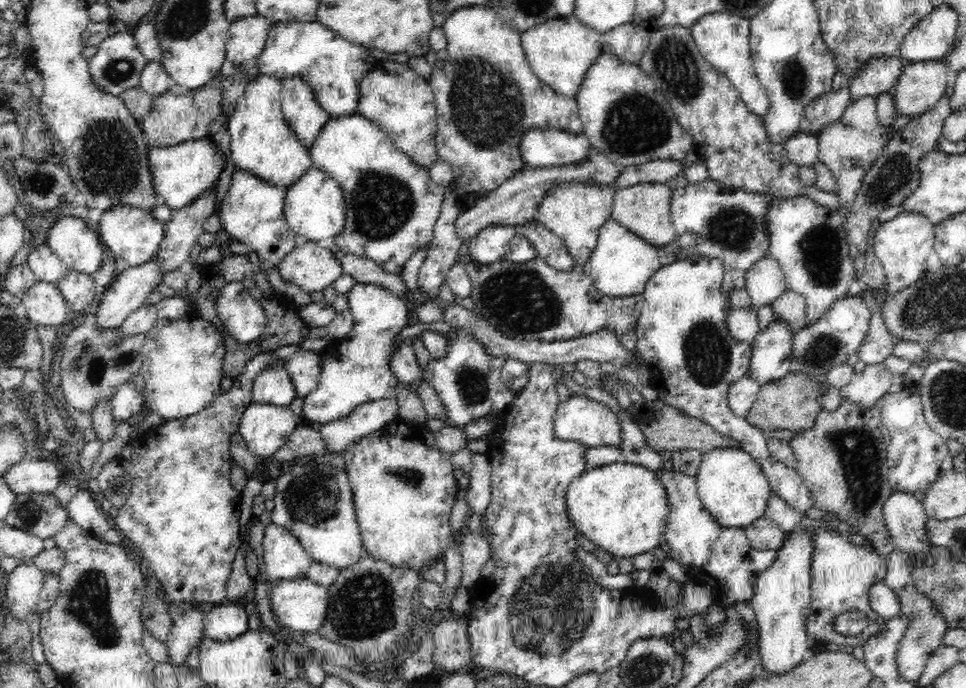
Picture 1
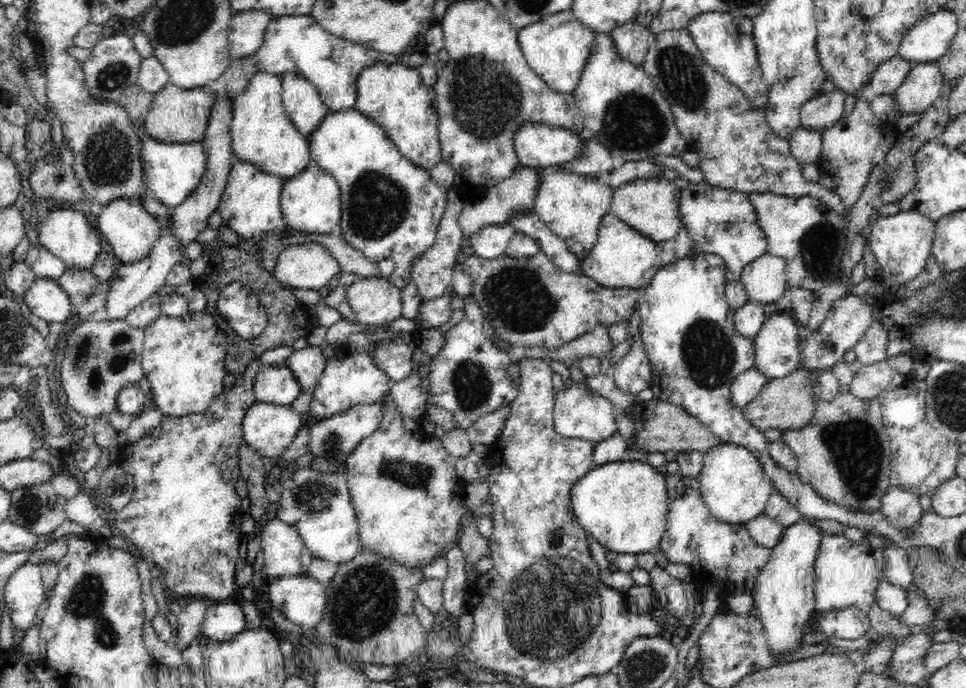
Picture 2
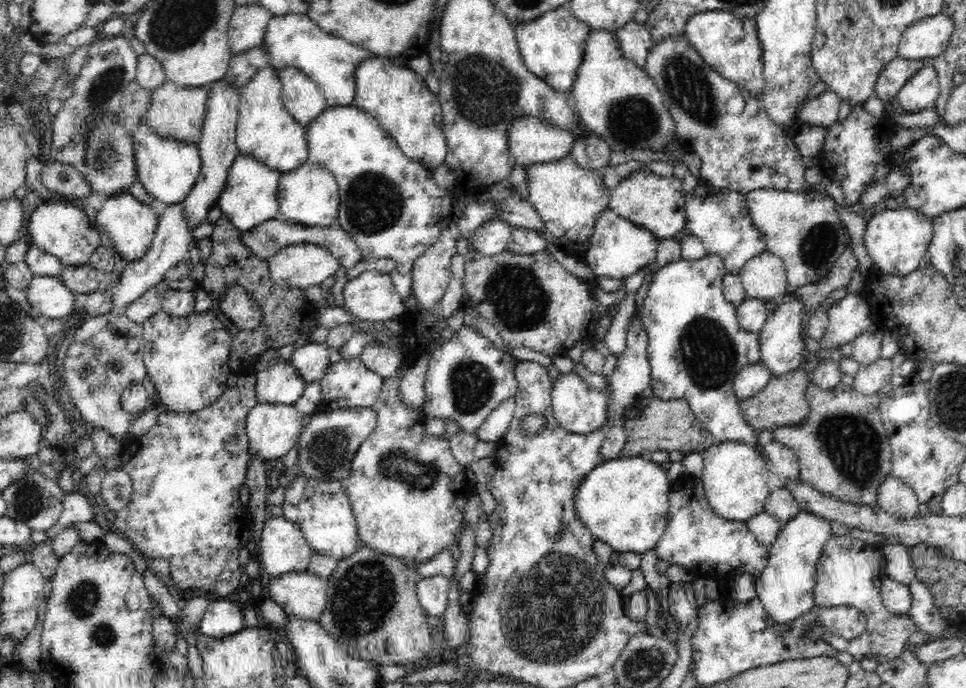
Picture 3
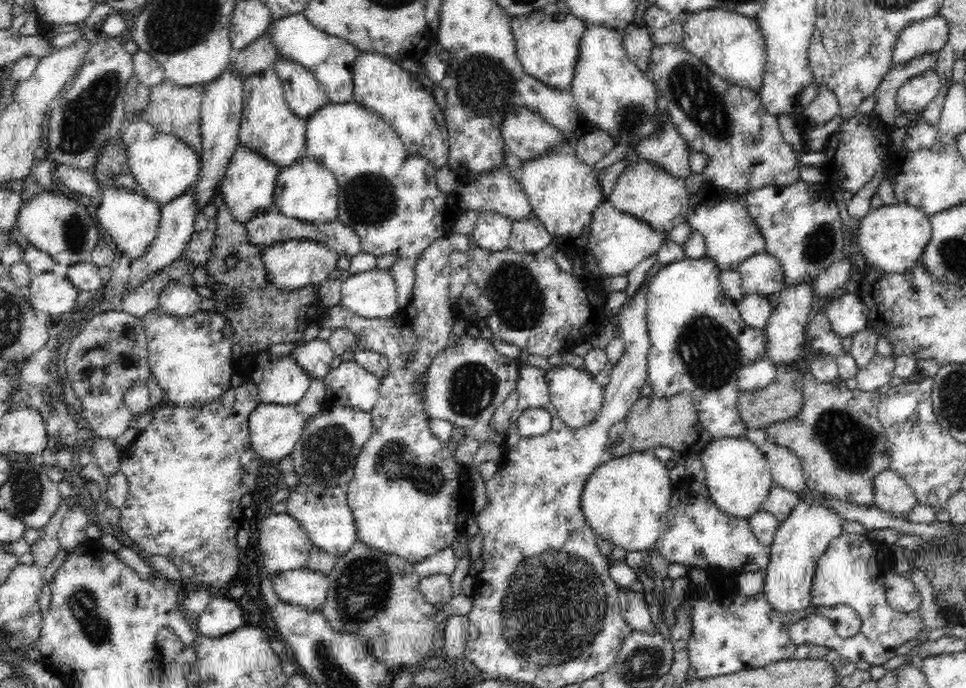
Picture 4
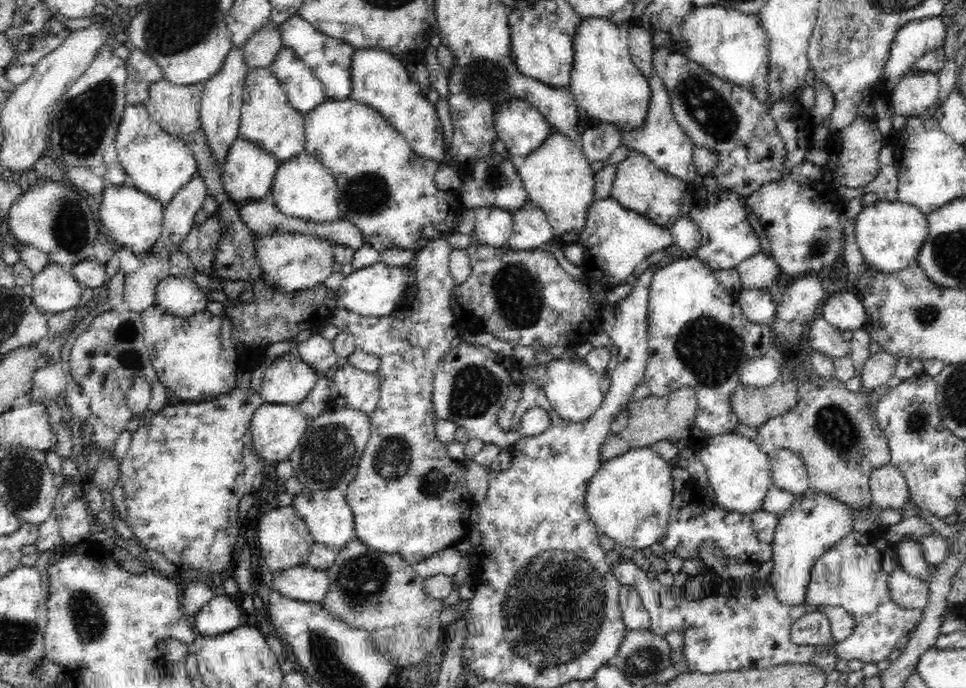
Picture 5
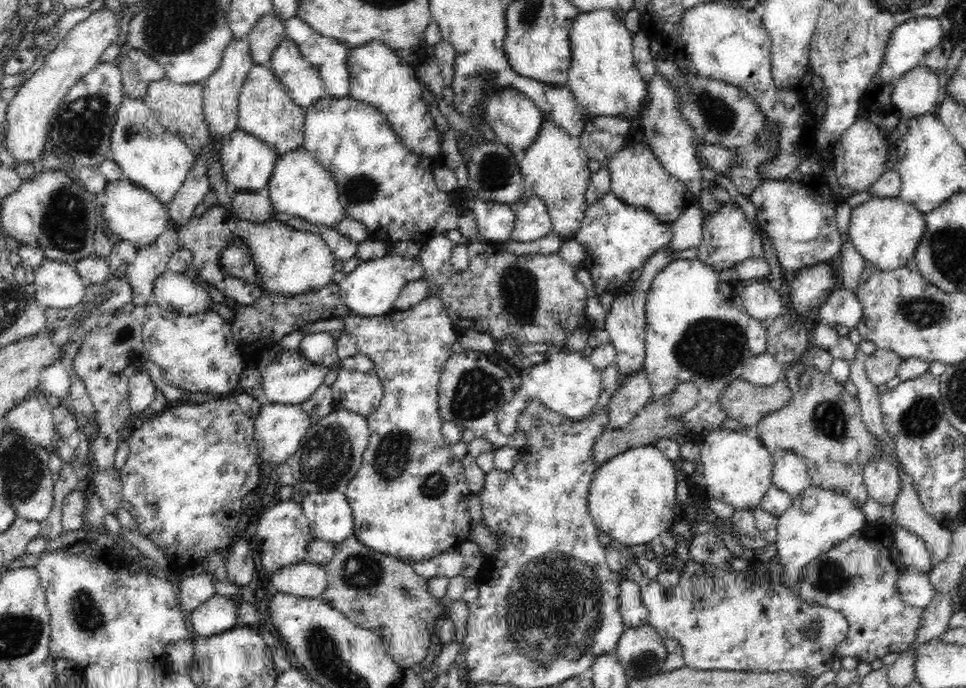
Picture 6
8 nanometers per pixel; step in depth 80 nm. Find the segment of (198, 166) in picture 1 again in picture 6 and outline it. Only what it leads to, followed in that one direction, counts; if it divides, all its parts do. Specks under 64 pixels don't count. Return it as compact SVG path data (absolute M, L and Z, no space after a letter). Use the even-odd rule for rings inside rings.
M125 95L115 112L111 132L113 162L122 170L122 178L146 189L168 205L186 180L197 156L174 133L159 125L143 98Z

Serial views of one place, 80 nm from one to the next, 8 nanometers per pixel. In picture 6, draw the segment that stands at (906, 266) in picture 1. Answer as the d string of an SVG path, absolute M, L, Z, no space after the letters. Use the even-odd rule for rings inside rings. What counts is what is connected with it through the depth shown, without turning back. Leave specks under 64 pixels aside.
M871 197L852 209L846 236L853 242L858 254L877 270L891 271L906 264L916 252L925 229L923 212L896 198Z

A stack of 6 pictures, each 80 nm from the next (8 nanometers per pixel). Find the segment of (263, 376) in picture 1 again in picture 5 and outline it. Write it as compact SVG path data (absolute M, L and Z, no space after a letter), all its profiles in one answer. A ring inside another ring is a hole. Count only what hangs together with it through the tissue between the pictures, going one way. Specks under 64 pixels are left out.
M295 353L269 362L259 394L267 404L299 406L314 389L320 375Z

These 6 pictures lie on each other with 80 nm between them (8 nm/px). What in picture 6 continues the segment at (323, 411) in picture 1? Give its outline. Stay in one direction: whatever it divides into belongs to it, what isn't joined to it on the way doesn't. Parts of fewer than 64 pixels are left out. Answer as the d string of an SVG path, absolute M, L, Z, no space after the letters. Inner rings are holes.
M390 254L376 260L362 261L339 282L340 298L352 312L362 317L391 314L394 310L394 300L398 298L402 288L412 279L422 279L423 274L424 267L420 265L418 256L408 259ZM337 369L338 379L331 390L336 409L368 417L381 404L383 385L374 373Z

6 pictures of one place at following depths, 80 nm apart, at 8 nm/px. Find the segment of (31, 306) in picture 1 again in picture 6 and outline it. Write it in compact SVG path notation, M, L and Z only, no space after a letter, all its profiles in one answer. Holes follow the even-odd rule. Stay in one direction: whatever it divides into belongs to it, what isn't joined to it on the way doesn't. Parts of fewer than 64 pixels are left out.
M45 258L35 270L35 297L46 308L70 309L80 304L86 285L76 267Z

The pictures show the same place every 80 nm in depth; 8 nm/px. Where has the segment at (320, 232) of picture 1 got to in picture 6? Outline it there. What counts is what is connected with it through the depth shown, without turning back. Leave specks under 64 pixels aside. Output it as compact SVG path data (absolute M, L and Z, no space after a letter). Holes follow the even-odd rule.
M304 146L299 147L298 150L279 156L276 161L266 186L269 199L276 212L285 212L314 224L332 227L332 224L336 224L346 215L344 206L340 203L338 183L332 173L316 161Z

